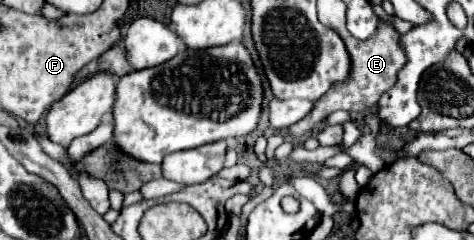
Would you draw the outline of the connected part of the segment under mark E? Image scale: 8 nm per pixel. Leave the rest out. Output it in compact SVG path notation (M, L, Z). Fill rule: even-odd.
M380 20L380 32L376 36L372 36L372 40L356 40L354 36L350 36L350 32L340 34L340 38L344 40L344 44L352 56L352 80L348 80L348 84L340 84L340 88L332 88L332 92L328 92L328 96L322 96L320 102L316 102L316 108L304 120L300 120L300 124L294 124L288 128L288 136L294 142L304 140L308 134L314 132L314 128L320 128L322 122L336 110L368 112L368 110L376 108L382 94L388 92L396 84L398 72L408 62L406 52L400 46L400 34L384 20Z

